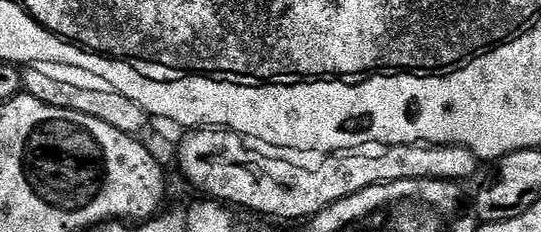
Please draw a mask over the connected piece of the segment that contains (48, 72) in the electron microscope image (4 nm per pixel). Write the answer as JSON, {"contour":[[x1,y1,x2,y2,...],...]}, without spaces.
{"contour":[[36,63,25,66,21,70,22,88,27,94,40,103,48,103,52,107,60,107,68,111,80,111,84,115,92,115,104,123,112,123,116,131,124,131,135,135,148,122,148,115,128,95,120,95,108,79,100,79,100,75,92,71,84,71,80,67,68,67,68,63]]}

